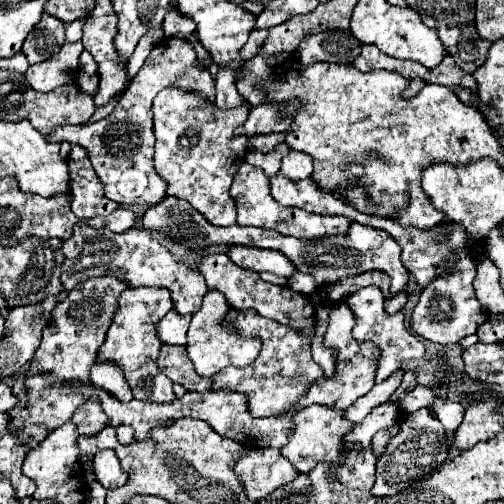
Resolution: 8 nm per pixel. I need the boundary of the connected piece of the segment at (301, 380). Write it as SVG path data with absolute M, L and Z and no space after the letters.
M230 311L226 321L232 321L244 337L260 337L262 351L256 357L256 361L246 367L230 367L230 369L220 371L214 377L212 389L246 393L248 395L248 409L256 417L286 415L292 409L292 405L296 405L304 399L304 393L308 393L310 385L322 377L320 367L312 361L312 355L310 355L312 335L308 335L308 337L300 335L298 331L292 331L290 327L284 327L272 319L264 319L264 317L250 313L250 311L248 313Z

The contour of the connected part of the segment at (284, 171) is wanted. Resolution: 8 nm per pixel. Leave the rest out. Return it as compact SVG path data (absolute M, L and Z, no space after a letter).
M290 149L290 153L282 159L282 165L280 165L280 175L290 181L308 179L312 177L312 171L314 171L314 159L294 149Z

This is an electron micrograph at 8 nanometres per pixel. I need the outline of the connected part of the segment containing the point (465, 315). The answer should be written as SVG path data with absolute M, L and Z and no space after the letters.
M458 255L456 267L444 271L440 279L434 279L434 283L422 291L420 301L414 307L412 319L410 319L414 333L422 335L428 341L442 343L442 345L458 343L460 339L476 333L476 329L488 319L488 313L482 311L474 295L474 289L472 289L474 275L476 275L476 261L468 259L466 255Z

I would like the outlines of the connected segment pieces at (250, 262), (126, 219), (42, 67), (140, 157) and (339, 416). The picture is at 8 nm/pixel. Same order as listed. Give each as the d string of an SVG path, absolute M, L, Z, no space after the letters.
M234 245L228 251L228 257L238 263L244 269L262 273L262 271L270 271L276 273L280 277L292 277L298 269L290 263L288 257L284 257L284 253L274 251L274 249L252 249L252 247L240 247Z
M116 209L112 211L108 217L96 217L96 219L88 219L88 223L92 227L106 227L114 233L120 233L120 231L126 231L134 225L134 213L130 209Z
M64 43L64 47L52 59L30 65L26 81L34 91L52 91L60 85L72 83L78 73L78 57L84 51L82 43Z
M164 39L152 49L148 59L144 61L140 71L128 85L128 91L124 91L124 95L120 97L120 101L116 103L114 111L108 117L88 125L60 125L46 135L46 141L70 143L70 145L80 143L88 151L94 171L104 183L104 193L108 199L120 201L126 205L158 203L166 195L166 183L156 173L154 159L152 159L154 157L152 99L166 85L200 91L210 101L214 101L214 95L216 95L212 87L212 75L208 67L200 65L190 41Z
M310 405L300 409L298 413L294 413L292 417L294 429L288 437L288 443L282 447L282 455L300 471L300 473L308 473L312 471L318 463L328 463L330 465L330 477L334 475L336 479L336 471L338 465L342 461L342 457L346 457L346 435L352 431L354 423L350 419L344 419L344 411L332 409L332 407L322 407L322 405Z

